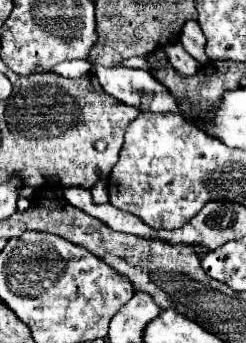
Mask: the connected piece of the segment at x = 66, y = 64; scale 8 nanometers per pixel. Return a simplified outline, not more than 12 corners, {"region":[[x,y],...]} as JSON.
{"region":[[83,60],[63,61],[55,69],[37,69],[37,73],[55,71],[71,79],[83,76]]}

